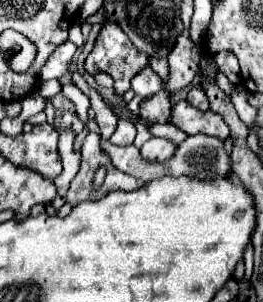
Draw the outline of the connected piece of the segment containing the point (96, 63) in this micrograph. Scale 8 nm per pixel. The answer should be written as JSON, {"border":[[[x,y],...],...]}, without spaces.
{"border":[[[106,23],[96,39],[84,67],[88,73],[108,73],[114,79],[114,89],[124,95],[130,89],[130,79],[148,65],[148,57],[138,53],[132,41],[116,23]]]}

